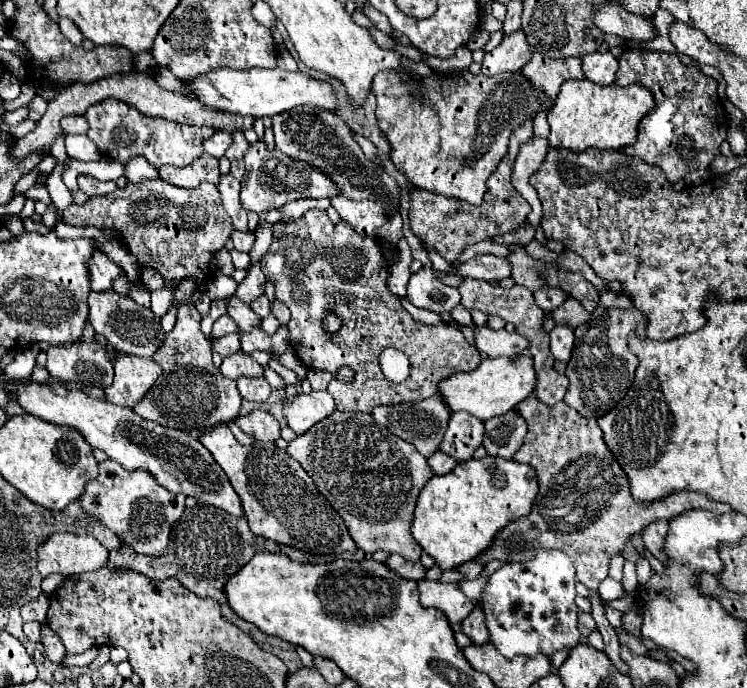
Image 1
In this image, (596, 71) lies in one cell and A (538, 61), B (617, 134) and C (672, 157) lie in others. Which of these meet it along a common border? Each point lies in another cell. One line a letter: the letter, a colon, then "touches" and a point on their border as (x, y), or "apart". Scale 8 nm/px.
A: touches (582, 68)
B: touches (598, 83)
C: touches (616, 71)

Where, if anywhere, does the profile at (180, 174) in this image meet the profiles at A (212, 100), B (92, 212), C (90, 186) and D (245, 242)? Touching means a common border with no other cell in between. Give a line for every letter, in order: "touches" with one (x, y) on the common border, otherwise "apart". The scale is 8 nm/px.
A: apart
B: touches (186, 187)
C: apart
D: apart

